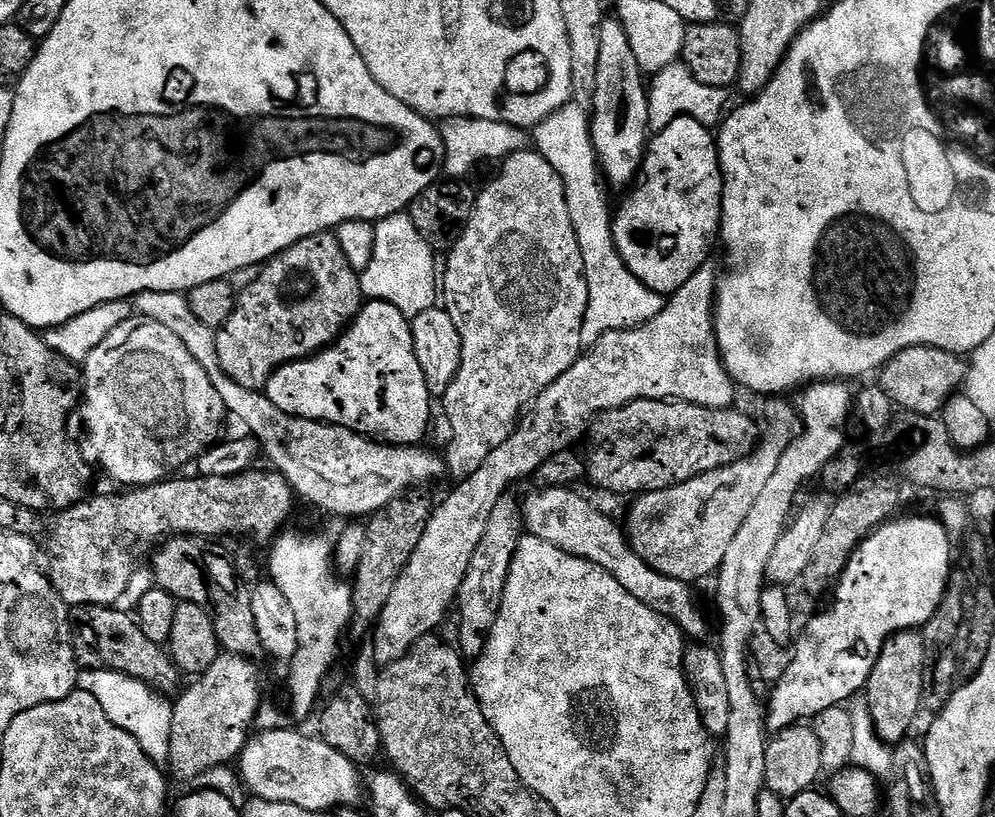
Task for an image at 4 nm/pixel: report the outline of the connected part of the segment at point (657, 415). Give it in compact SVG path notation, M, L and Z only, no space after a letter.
M635 400L621 408L615 408L609 412L603 412L601 416L597 416L591 425L590 431L586 436L586 445L588 444L588 456L586 452L586 476L590 481L593 480L598 487L604 492L617 492L620 496L628 496L627 498L635 498L646 492L657 492L658 490L666 490L675 484L686 482L695 476L706 474L710 470L718 470L730 466L734 462L744 459L751 454L753 448L756 447L762 432L756 424L744 412L739 412L739 407L731 408L703 408L697 404L688 404L684 400Z

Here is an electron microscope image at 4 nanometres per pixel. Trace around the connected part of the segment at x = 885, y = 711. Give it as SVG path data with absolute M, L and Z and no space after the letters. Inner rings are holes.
M920 630L895 632L884 643L882 654L874 666L868 679L866 699L870 718L878 738L889 746L895 746L909 739L912 723L916 715L922 712L924 699L922 698L922 674L924 673L924 659L926 646L924 633Z

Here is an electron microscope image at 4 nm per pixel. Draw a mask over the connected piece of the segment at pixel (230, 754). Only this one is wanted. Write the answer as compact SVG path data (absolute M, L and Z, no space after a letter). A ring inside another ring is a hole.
M221 654L210 670L195 677L192 685L175 697L167 767L178 779L196 780L239 757L250 738L248 727L260 708L260 672L252 664L246 656Z

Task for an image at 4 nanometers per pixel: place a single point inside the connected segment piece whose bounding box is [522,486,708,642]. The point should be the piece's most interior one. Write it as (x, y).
(570, 522)

